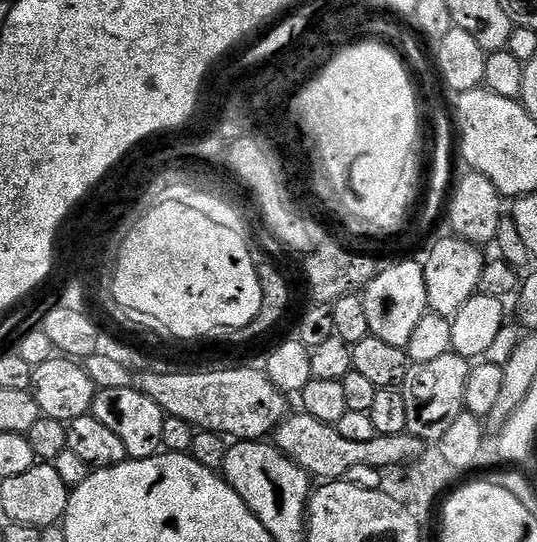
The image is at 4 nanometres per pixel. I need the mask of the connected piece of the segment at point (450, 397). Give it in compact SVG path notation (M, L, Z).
M454 352L441 356L438 360L428 360L425 364L411 362L408 365L401 383L401 389L405 396L407 433L419 438L424 444L437 444L441 440L441 436L445 436L445 431L452 426L453 420L457 420L457 416L461 416L465 412L463 409L465 383L471 367L472 363L468 359Z

